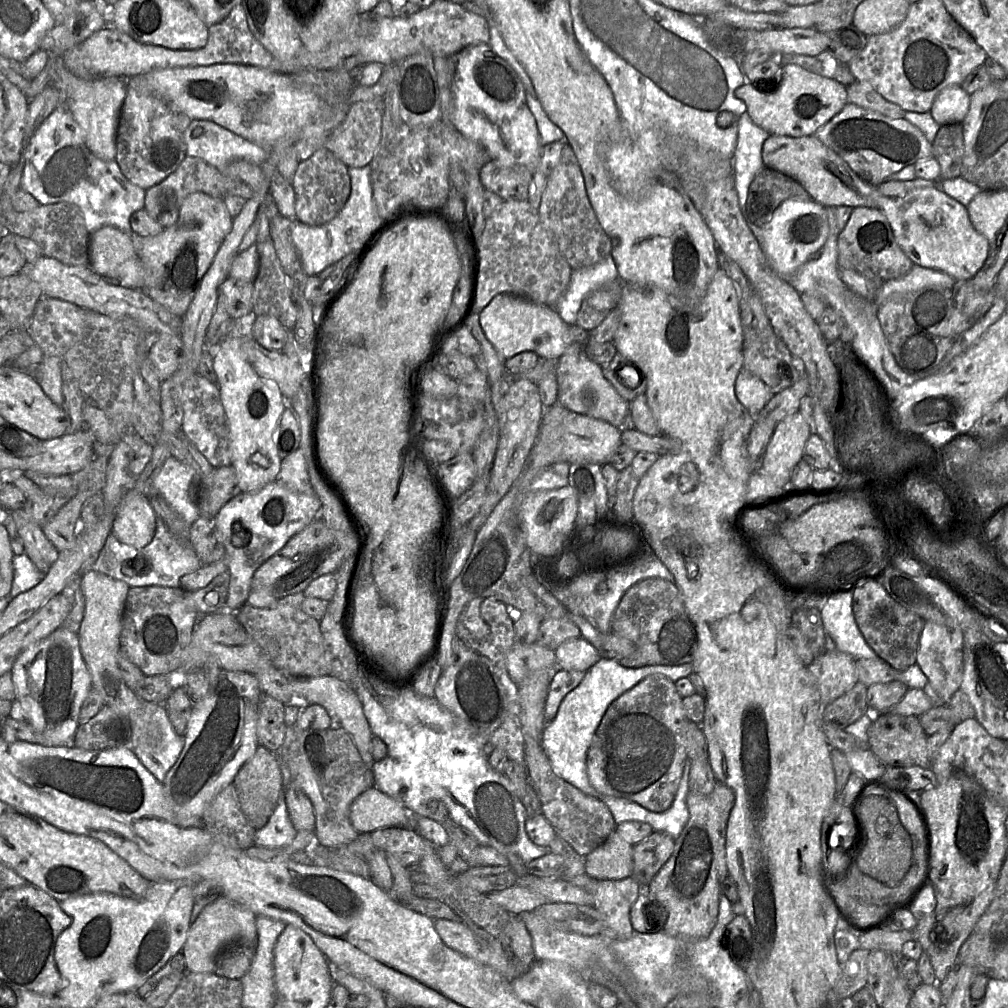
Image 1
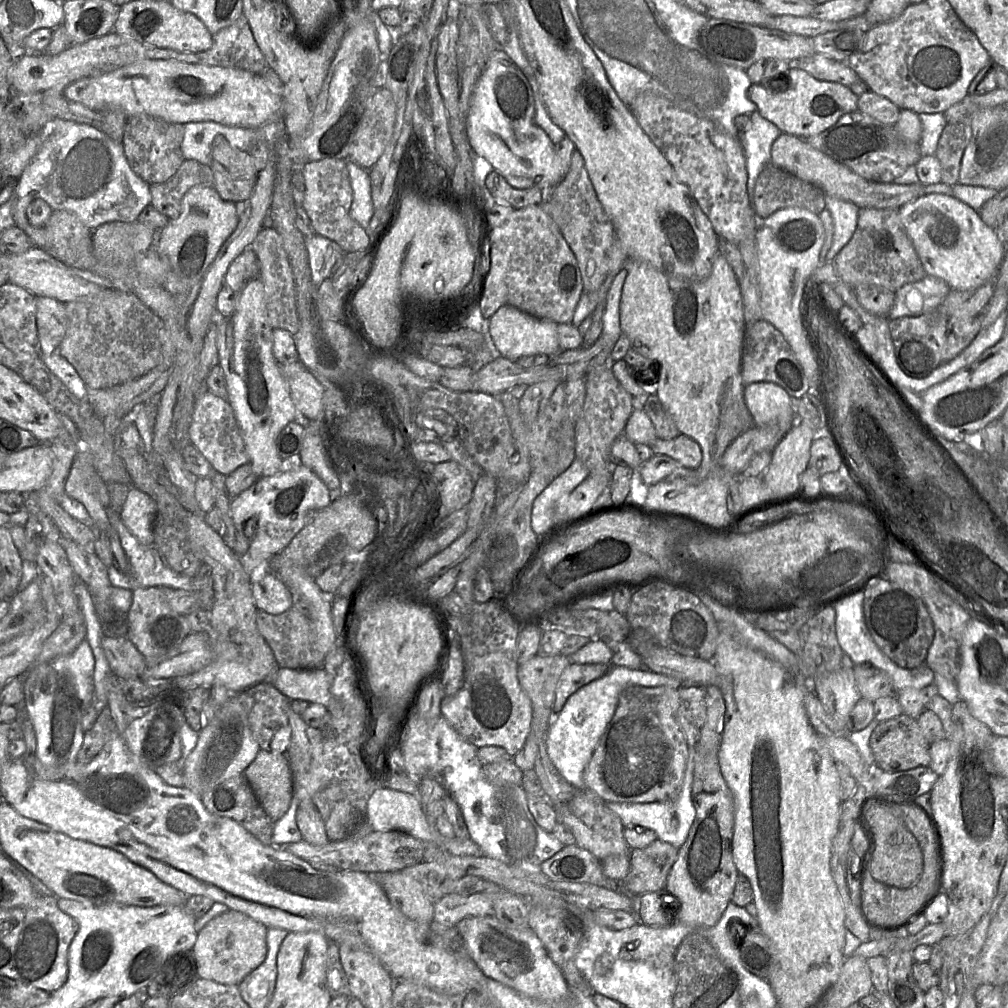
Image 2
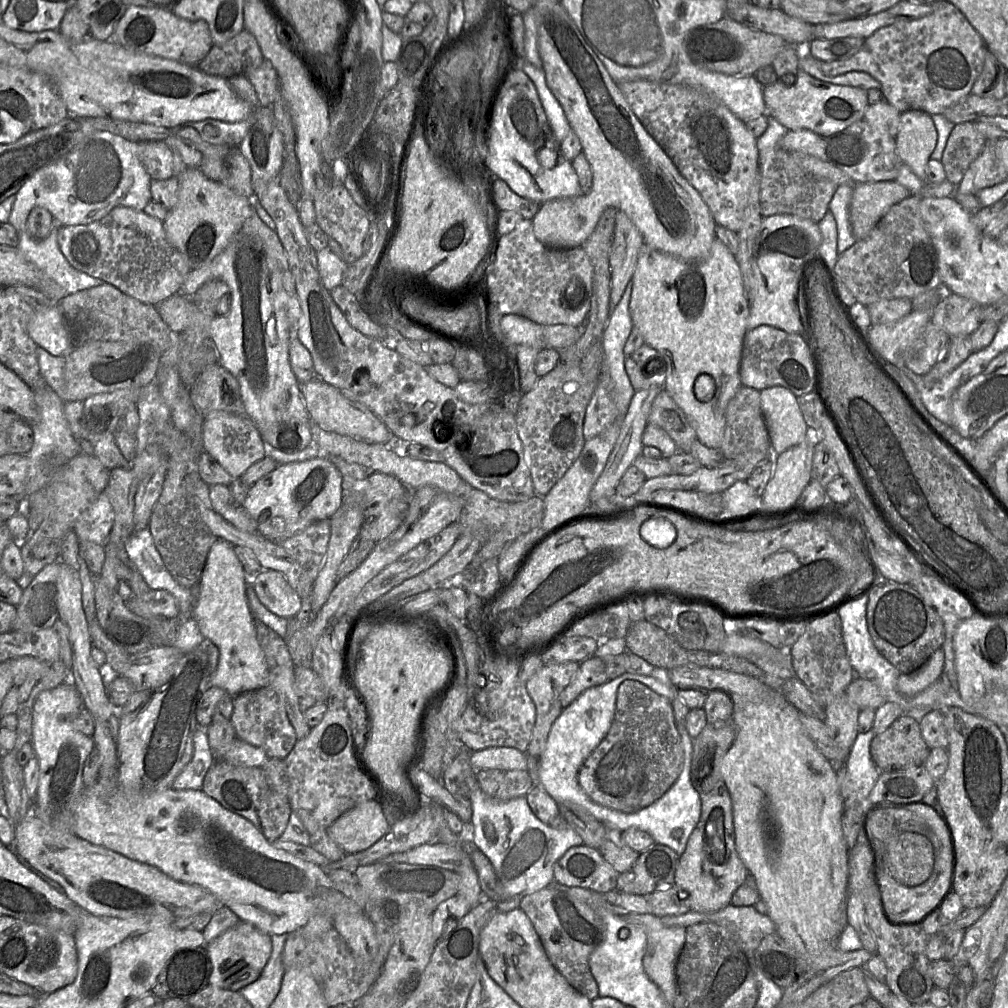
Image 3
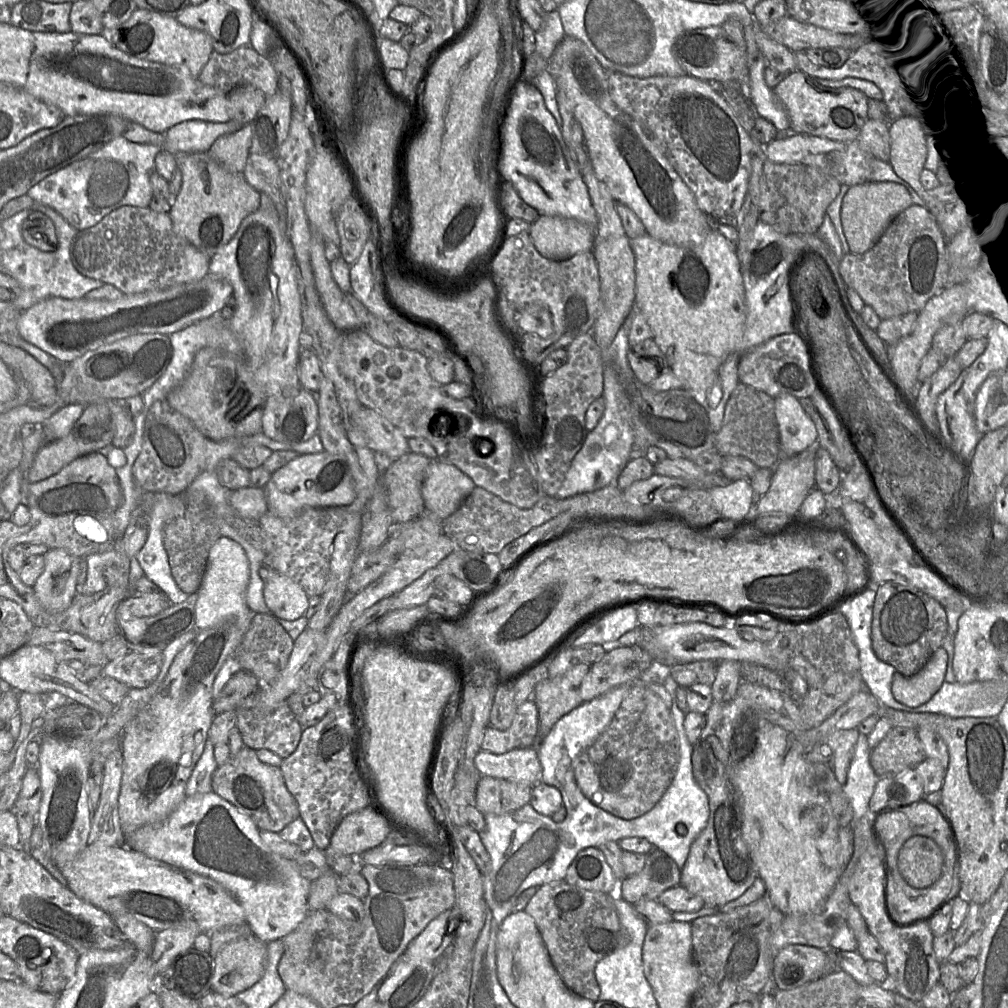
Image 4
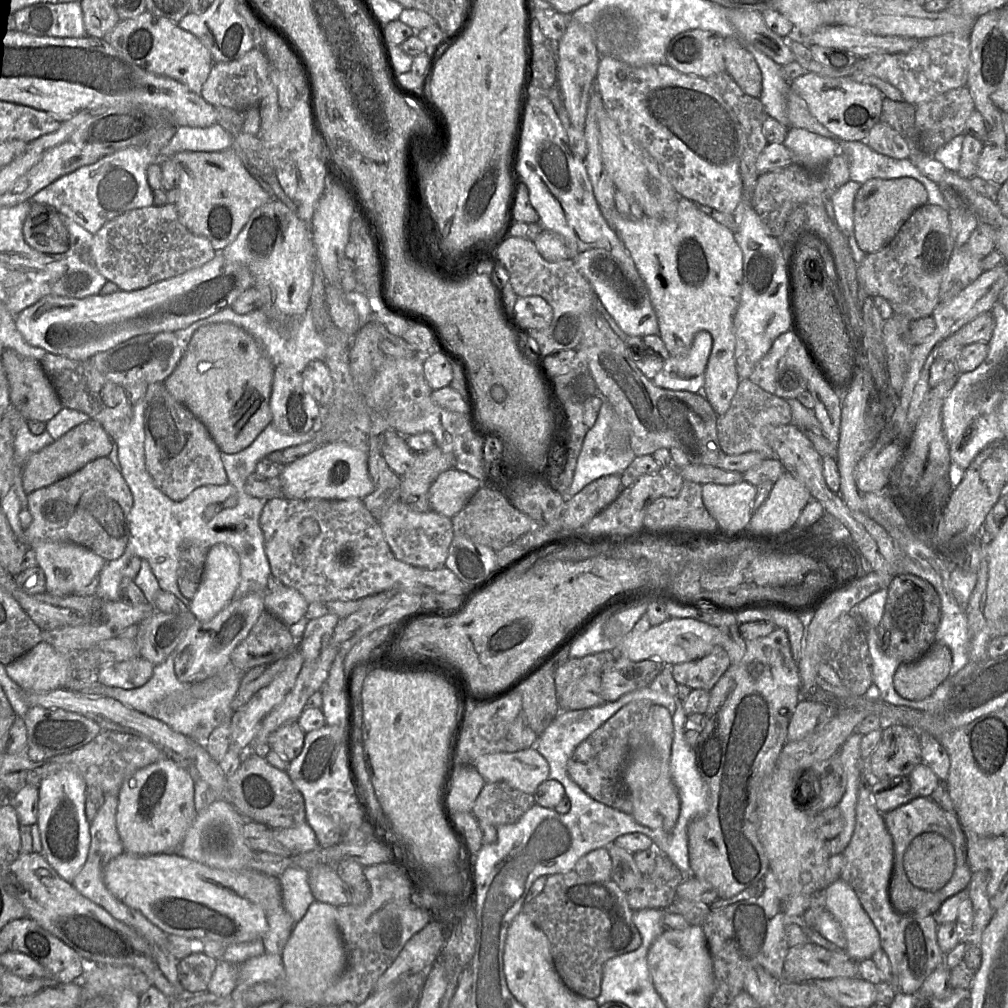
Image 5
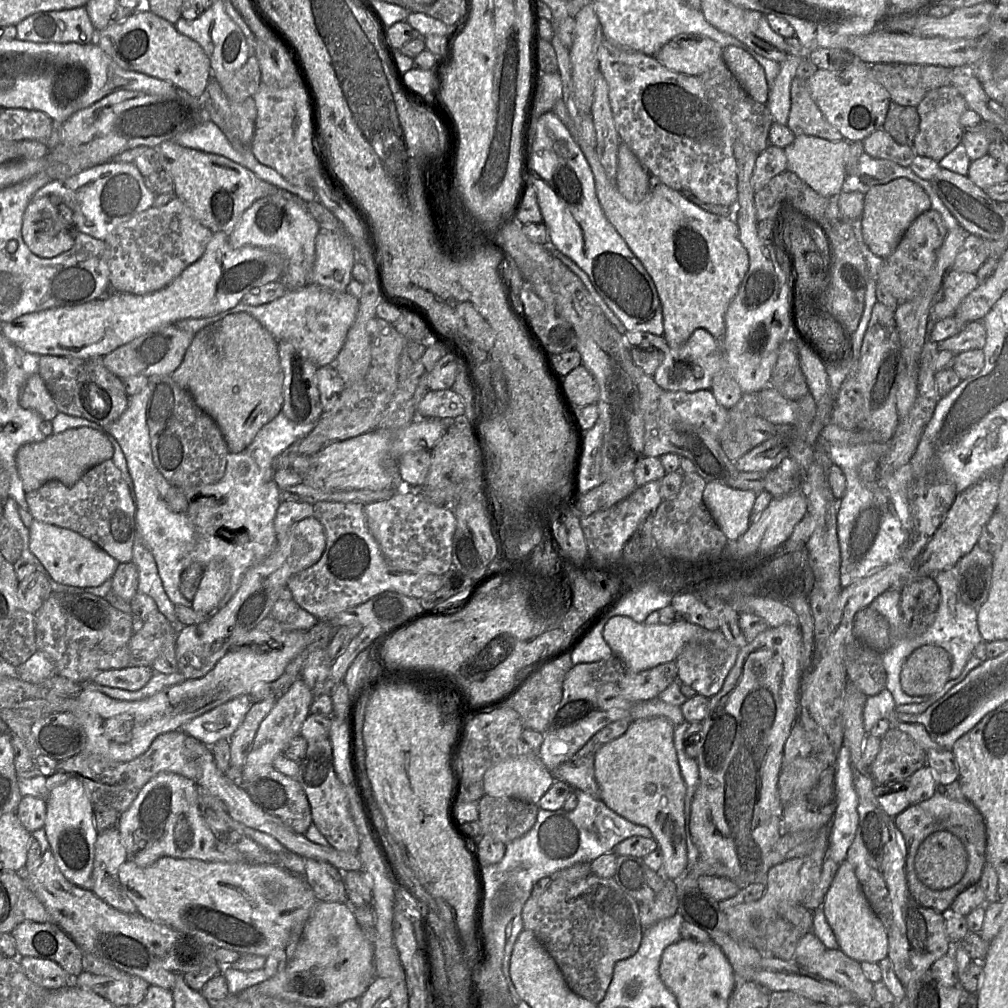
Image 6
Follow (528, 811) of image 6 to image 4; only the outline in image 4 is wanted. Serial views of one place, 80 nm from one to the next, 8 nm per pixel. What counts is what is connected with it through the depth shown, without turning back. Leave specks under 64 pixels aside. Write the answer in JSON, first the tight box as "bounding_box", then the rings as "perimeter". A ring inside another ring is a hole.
{"bounding_box":[475,776,532,815],"perimeter":[[[482,776],[476,790],[475,807],[483,814],[506,815],[530,803],[532,785]]]}

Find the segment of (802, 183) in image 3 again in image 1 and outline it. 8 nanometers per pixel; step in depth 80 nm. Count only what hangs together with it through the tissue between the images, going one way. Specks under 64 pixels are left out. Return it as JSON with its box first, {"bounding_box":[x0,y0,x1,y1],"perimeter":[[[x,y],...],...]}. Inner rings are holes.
{"bounding_box":[744,166,810,228],"perimeter":[[[764,166],[749,185],[744,216],[747,222],[762,228],[783,201],[810,198],[809,193],[798,181]]]}

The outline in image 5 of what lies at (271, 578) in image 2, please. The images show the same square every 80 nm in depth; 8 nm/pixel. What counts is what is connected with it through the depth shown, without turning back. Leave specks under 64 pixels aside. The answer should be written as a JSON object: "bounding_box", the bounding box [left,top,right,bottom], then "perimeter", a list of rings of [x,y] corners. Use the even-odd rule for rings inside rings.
{"bounding_box":[264,584,308,625],"perimeter":[[[281,584],[264,594],[265,609],[287,625],[297,623],[307,612],[308,603],[296,589]]]}

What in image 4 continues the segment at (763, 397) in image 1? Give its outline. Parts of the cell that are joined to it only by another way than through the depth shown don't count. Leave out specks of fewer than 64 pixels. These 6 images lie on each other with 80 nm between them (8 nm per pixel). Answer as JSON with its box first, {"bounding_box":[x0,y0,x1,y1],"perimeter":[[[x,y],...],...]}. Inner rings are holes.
{"bounding_box":[774,393,818,457],"perimeter":[[[787,393],[774,398],[781,456],[792,457],[818,445],[818,432],[799,399]]]}

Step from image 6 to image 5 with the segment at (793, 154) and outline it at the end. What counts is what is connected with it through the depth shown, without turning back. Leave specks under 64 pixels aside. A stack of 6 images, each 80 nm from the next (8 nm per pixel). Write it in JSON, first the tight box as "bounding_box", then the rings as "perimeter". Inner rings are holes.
{"bounding_box":[784,127,841,170],"perimeter":[[[788,127],[784,145],[792,151],[795,163],[819,170],[823,165],[841,153],[841,144],[834,137],[823,137],[804,128]]]}

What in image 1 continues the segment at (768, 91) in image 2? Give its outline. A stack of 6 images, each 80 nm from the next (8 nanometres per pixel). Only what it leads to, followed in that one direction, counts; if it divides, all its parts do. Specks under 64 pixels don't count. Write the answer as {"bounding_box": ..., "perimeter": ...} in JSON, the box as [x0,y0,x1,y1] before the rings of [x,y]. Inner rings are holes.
{"bounding_box":[735,64,848,137],"perimeter":[[[785,64],[772,84],[745,82],[735,91],[745,102],[752,121],[771,135],[801,137],[813,135],[848,102],[846,87],[834,78],[810,72],[797,64]]]}

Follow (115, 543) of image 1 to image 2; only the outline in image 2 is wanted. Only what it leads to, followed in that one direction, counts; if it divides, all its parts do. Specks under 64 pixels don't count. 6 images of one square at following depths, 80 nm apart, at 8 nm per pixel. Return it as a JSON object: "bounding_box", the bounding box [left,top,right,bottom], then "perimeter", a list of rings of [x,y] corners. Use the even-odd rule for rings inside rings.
{"bounding_box":[107,513,191,591],"perimeter":[[[117,513],[117,532],[120,544],[125,551],[128,561],[134,570],[134,577],[130,578],[120,571],[116,566],[107,568],[109,580],[114,587],[127,588],[131,591],[138,587],[168,587],[176,590],[191,590],[191,578],[178,574],[170,569],[163,561],[154,542],[151,545],[143,545],[138,539],[125,527]]]}

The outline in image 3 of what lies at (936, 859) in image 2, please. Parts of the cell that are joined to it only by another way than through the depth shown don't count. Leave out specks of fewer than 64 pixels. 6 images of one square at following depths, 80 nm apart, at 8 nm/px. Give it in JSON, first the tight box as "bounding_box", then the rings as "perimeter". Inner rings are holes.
{"bounding_box":[867,802,952,921],"perimeter":[[[922,802],[886,805],[870,815],[867,829],[873,839],[875,877],[888,919],[914,921],[952,892],[952,837],[943,816],[931,806]]]}

